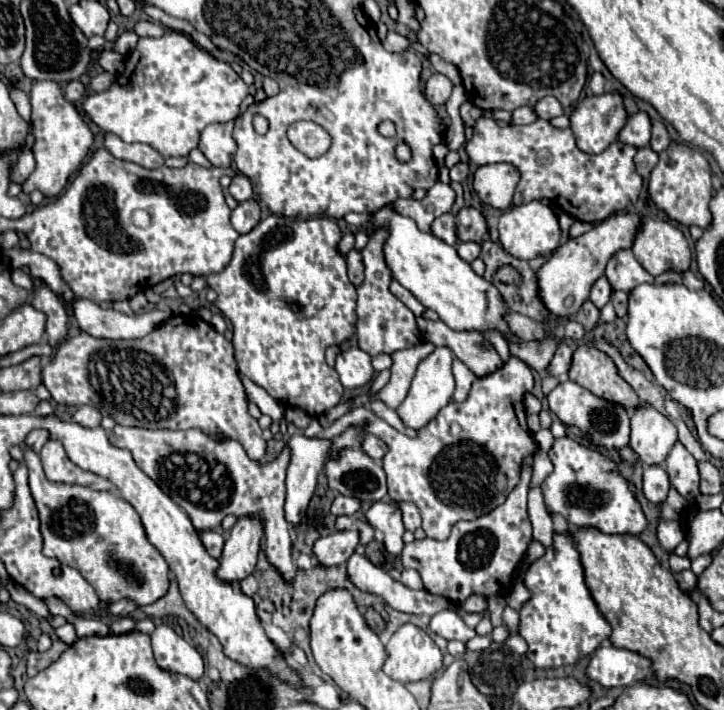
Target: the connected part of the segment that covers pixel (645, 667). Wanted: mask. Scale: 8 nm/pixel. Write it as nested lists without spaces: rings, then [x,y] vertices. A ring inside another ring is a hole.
[[[598,647],[590,657],[586,675],[590,681],[600,683],[606,689],[628,687],[646,677],[652,663],[644,655],[618,647]]]

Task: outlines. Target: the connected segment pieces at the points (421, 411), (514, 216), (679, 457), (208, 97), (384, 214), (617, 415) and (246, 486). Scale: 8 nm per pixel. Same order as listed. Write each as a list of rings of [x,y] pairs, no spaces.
[[[438,347],[434,349],[434,353],[430,353],[420,365],[418,371],[412,379],[410,391],[406,395],[406,399],[400,403],[400,407],[396,409],[400,421],[418,431],[422,429],[430,419],[434,419],[434,415],[438,415],[438,411],[442,407],[446,407],[446,403],[452,401],[452,393],[454,393],[454,377],[452,377],[452,351],[446,347]]]
[[[530,201],[520,207],[512,207],[502,213],[498,221],[500,243],[506,253],[514,255],[516,259],[536,259],[548,257],[560,243],[560,225],[552,209],[540,201]]]
[[[676,441],[670,455],[664,461],[664,469],[668,471],[670,483],[672,487],[688,501],[692,501],[694,497],[700,495],[698,489],[698,481],[700,481],[700,473],[696,467],[696,459],[686,451],[686,447]]]
[[[164,33],[158,39],[140,39],[138,47],[126,57],[124,71],[116,77],[116,81],[106,91],[86,95],[82,109],[102,131],[116,133],[126,143],[148,143],[162,157],[188,157],[188,153],[198,147],[200,133],[206,125],[226,123],[240,115],[240,103],[246,95],[248,85],[228,63],[202,53],[180,33]]]
[[[384,207],[368,219],[368,225],[362,227],[366,235],[372,235],[378,229],[388,229],[388,237],[384,241],[384,257],[386,265],[392,271],[392,277],[398,279],[402,287],[406,287],[426,309],[438,313],[438,317],[456,331],[484,331],[484,329],[500,329],[508,339],[518,341],[506,321],[506,305],[498,295],[498,289],[488,283],[484,277],[478,277],[472,267],[460,259],[454,245],[444,243],[432,233],[424,233],[416,227],[416,223],[408,217],[398,215],[392,207]]]
[[[566,381],[560,383],[554,391],[548,395],[548,405],[550,411],[566,425],[578,425],[578,429],[584,433],[584,439],[588,443],[594,443],[594,447],[604,447],[604,449],[622,449],[628,445],[630,439],[630,417],[628,411],[612,401],[606,401],[602,397],[594,397],[586,387]]]
[[[116,425],[110,435],[110,443],[120,449],[128,449],[136,465],[150,477],[174,503],[188,513],[198,531],[214,529],[226,515],[242,517],[254,515],[266,521],[266,559],[276,571],[292,583],[296,577],[296,565],[292,563],[292,537],[284,519],[284,477],[290,463],[290,447],[284,445],[282,453],[268,461],[252,461],[244,447],[220,437],[218,441],[204,431],[170,431],[170,429],[140,429]]]

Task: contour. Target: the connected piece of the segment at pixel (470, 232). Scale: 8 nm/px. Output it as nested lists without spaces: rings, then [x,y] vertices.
[[[464,207],[456,215],[456,233],[460,241],[476,241],[482,243],[482,237],[488,233],[486,219],[474,207]]]

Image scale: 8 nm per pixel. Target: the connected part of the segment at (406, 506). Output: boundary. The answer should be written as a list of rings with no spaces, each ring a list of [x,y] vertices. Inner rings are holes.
[[[398,503],[400,511],[402,511],[402,521],[404,521],[404,527],[408,531],[414,531],[420,527],[420,513],[418,513],[418,507],[414,503]]]

